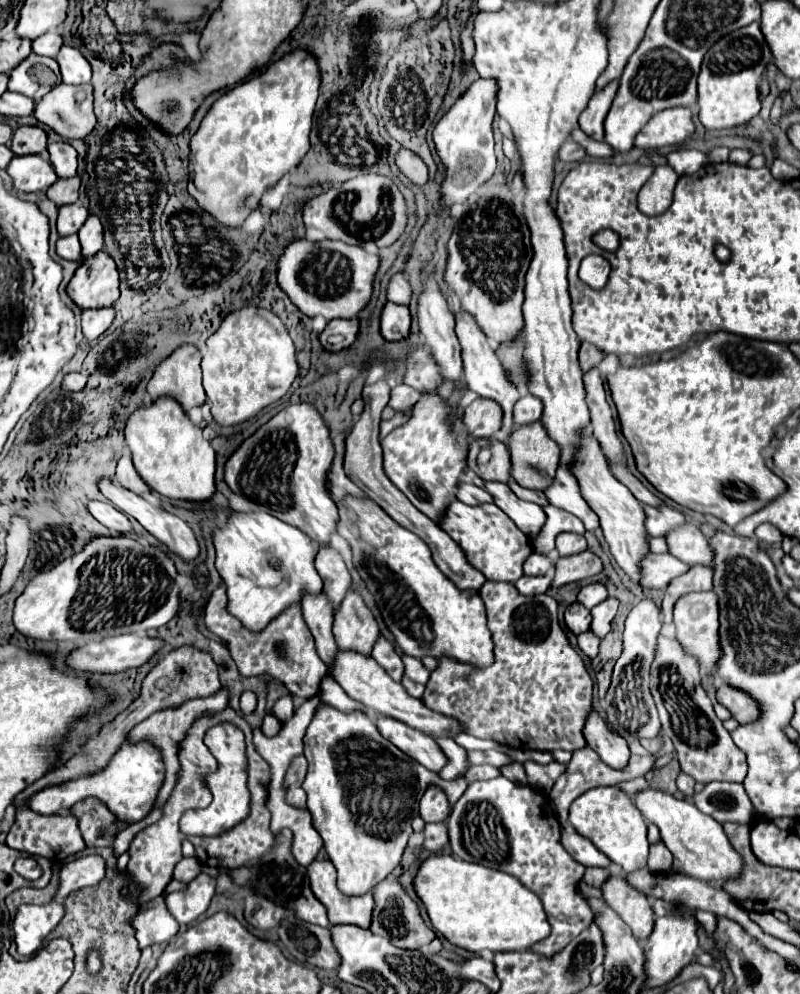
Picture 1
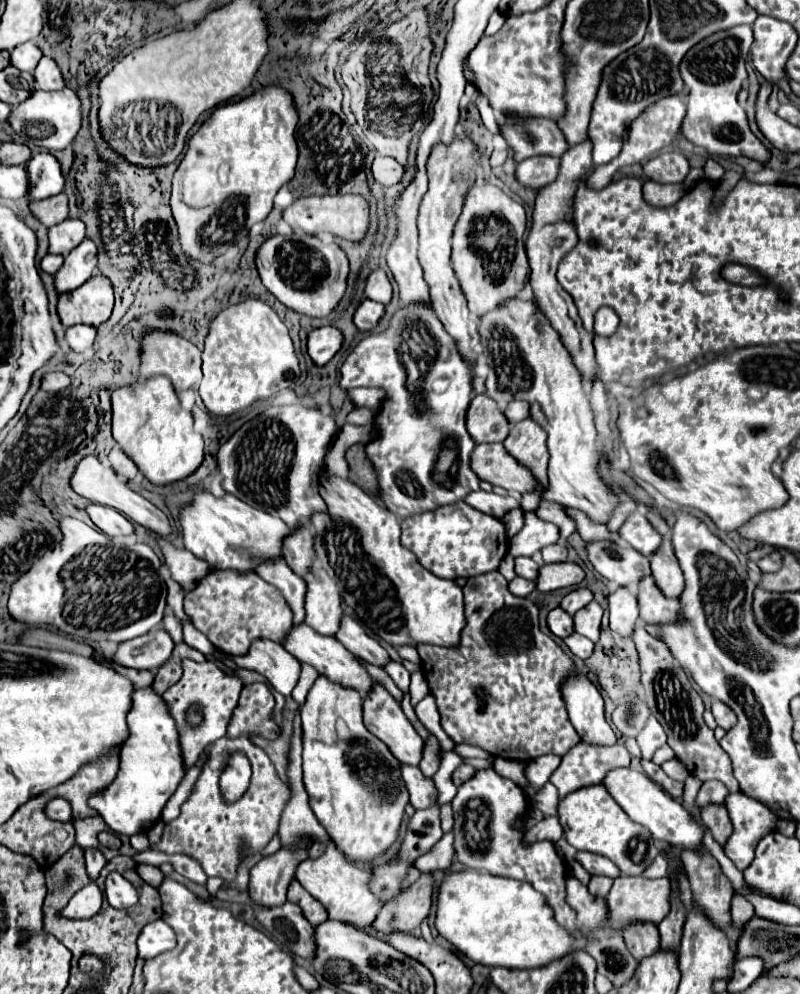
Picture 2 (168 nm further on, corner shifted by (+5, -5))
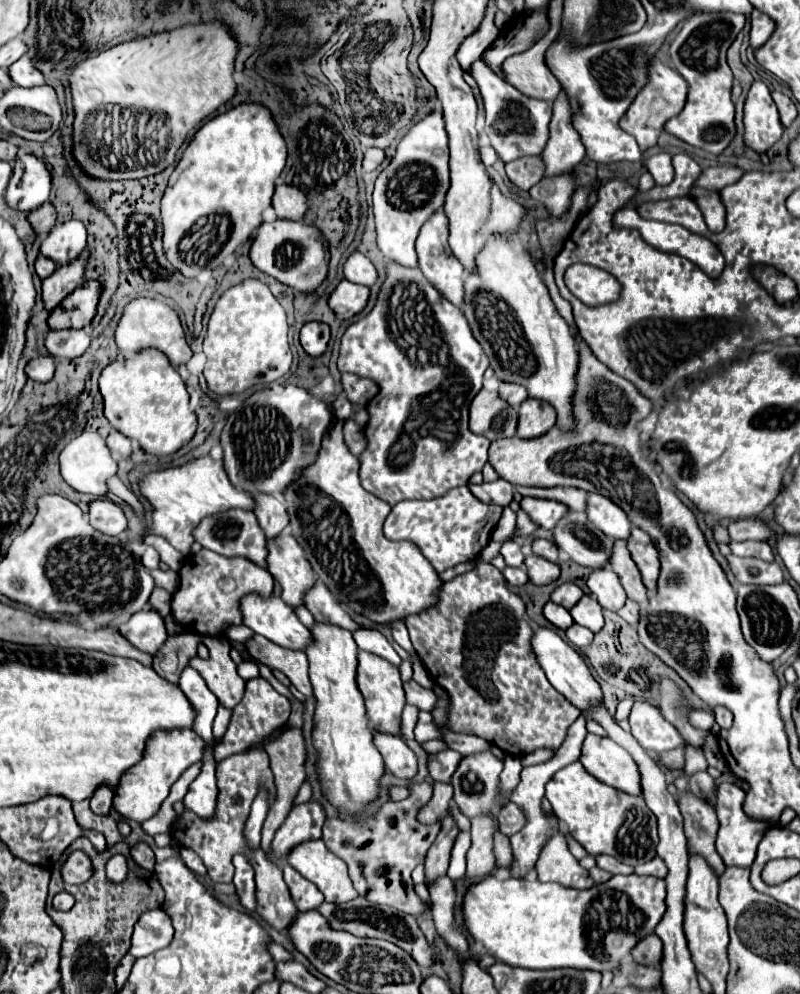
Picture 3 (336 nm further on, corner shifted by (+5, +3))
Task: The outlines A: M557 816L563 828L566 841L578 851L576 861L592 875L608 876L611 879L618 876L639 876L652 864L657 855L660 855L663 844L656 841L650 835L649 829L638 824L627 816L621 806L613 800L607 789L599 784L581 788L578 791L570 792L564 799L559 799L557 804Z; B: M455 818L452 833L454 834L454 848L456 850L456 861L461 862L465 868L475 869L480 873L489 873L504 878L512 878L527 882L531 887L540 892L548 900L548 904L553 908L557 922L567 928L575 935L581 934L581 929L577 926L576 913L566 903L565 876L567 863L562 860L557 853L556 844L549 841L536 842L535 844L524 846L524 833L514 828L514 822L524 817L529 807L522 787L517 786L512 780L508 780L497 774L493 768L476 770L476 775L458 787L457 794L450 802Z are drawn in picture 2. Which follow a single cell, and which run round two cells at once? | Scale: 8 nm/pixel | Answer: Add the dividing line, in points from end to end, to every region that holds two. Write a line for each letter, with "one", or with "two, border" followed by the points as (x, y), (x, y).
A: two, border (578, 851), (586, 850), (604, 855), (622, 875)
B: one

